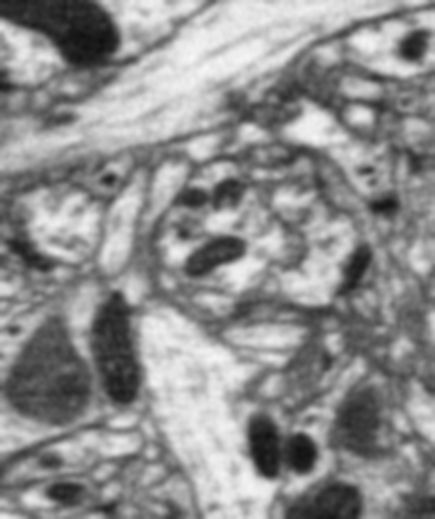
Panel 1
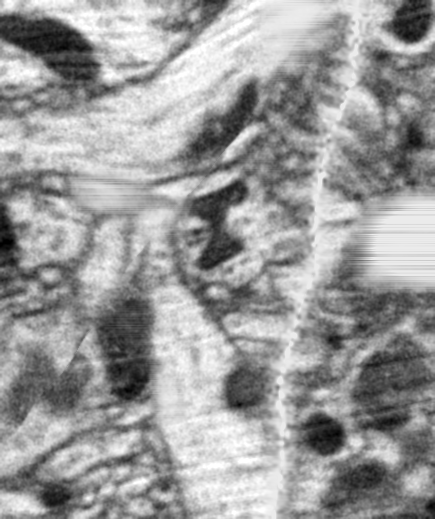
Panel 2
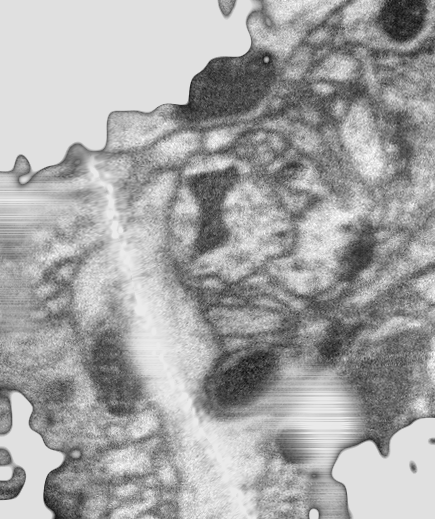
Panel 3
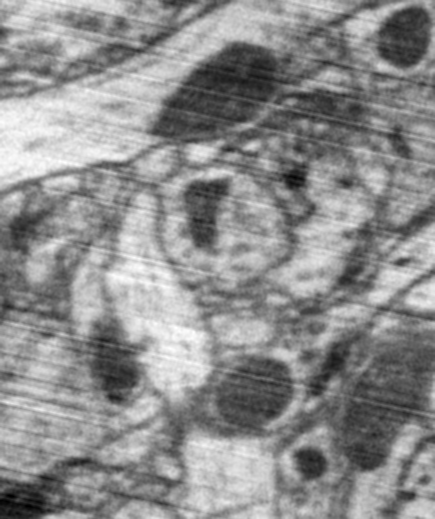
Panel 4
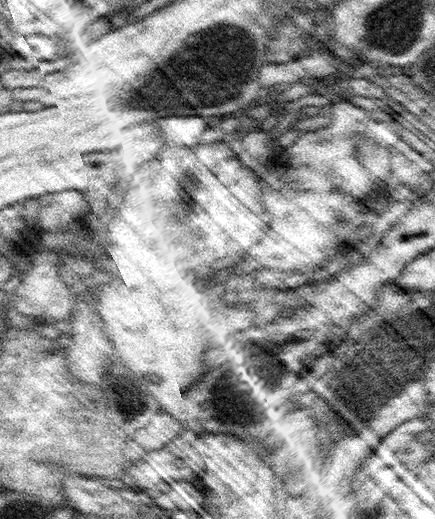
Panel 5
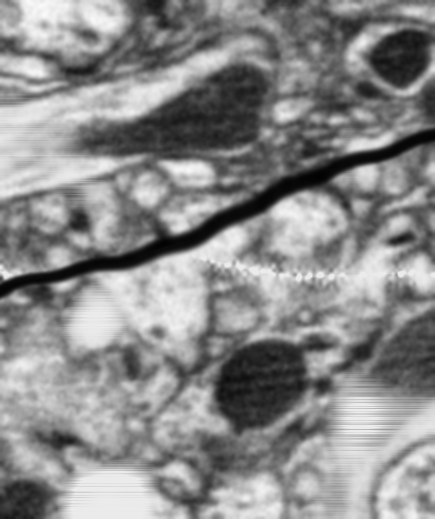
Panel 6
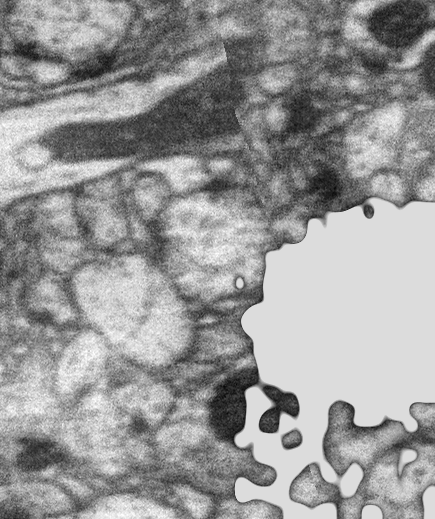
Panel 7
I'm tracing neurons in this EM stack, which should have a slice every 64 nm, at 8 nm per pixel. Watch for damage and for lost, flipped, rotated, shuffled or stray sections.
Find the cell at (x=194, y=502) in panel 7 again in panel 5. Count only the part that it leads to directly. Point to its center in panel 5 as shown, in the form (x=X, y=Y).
(x=183, y=496)

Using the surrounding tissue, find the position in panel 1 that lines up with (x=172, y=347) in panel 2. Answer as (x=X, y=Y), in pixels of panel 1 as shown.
(x=157, y=355)

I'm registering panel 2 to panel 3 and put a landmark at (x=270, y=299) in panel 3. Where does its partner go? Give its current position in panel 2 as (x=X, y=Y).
(x=267, y=304)

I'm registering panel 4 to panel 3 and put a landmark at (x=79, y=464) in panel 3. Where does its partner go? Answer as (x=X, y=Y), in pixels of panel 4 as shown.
(x=70, y=455)

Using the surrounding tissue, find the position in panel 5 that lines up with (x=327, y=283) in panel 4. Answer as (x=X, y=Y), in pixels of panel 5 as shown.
(x=321, y=258)

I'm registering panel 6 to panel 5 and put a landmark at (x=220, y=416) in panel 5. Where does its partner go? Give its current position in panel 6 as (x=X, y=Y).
(x=228, y=411)

